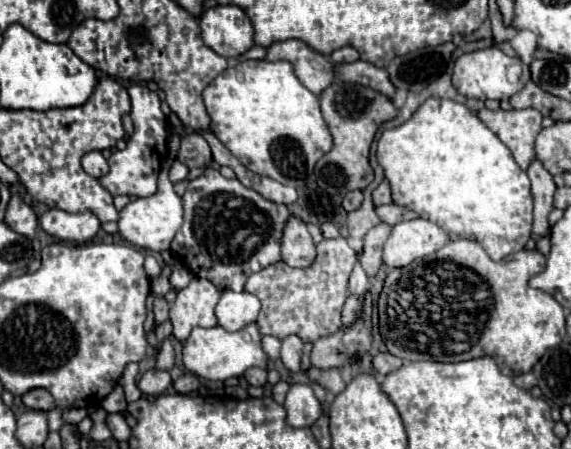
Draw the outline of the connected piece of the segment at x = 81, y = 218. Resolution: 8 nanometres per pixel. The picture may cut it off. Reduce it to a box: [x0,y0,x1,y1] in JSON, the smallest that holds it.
[39,209,99,243]

